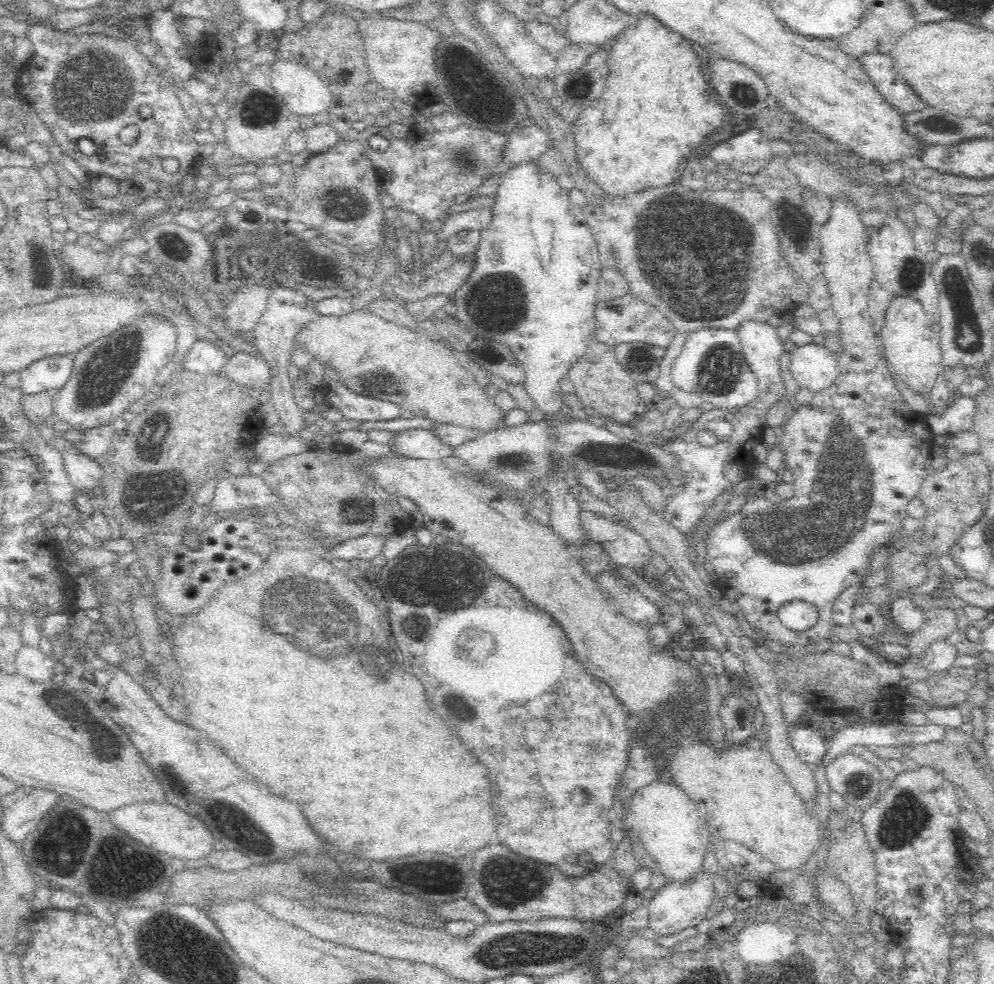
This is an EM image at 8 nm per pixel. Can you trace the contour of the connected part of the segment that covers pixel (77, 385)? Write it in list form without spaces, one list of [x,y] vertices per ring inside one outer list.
[[[155,307],[149,310],[152,310],[150,314],[142,312],[140,316],[132,318],[128,324],[120,326],[110,336],[92,342],[90,346],[82,348],[76,354],[74,372],[68,382],[58,392],[52,394],[53,419],[68,424],[80,434],[84,429],[111,423],[115,417],[122,415],[122,410],[128,411],[133,402],[148,394],[158,370],[170,363],[170,360],[176,356],[176,340],[178,340],[177,328],[172,328],[169,316],[156,310]]]

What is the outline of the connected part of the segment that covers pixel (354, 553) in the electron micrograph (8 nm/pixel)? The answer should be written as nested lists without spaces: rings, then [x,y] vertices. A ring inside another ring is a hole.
[[[366,535],[354,538],[350,542],[343,542],[342,546],[338,546],[334,550],[323,550],[322,552],[328,558],[335,558],[343,562],[349,562],[354,558],[372,560],[378,554],[382,554],[384,546],[386,546],[386,538],[384,536]]]

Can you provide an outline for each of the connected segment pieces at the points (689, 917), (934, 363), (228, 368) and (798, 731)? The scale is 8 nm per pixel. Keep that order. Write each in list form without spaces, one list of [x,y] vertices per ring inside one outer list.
[[[703,872],[699,879],[688,886],[680,887],[678,883],[662,885],[654,896],[645,902],[649,913],[648,934],[652,937],[670,936],[670,934],[684,932],[688,928],[696,929],[696,926],[714,911],[712,904],[716,902],[712,902],[713,878],[711,874]]]
[[[910,297],[893,298],[886,312],[886,324],[878,333],[883,347],[886,348],[885,355],[888,356],[888,364],[894,370],[894,374],[904,382],[906,388],[928,398],[940,376],[938,368],[941,346],[939,336],[934,332],[930,320],[926,320],[920,303]]]
[[[234,354],[232,358],[226,360],[222,370],[215,373],[222,377],[226,376],[236,384],[244,386],[262,386],[268,388],[270,371],[268,365],[260,358],[254,360],[246,354]]]
[[[796,726],[789,732],[791,745],[800,762],[815,766],[827,755],[827,744],[824,733],[812,731],[808,726]]]

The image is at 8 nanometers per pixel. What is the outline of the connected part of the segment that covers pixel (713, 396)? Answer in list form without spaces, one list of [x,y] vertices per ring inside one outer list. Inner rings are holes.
[[[718,327],[701,328],[687,333],[683,349],[674,361],[674,366],[672,366],[672,386],[677,388],[677,392],[672,393],[675,397],[680,396],[678,392],[686,392],[686,394],[696,394],[698,398],[702,398],[708,416],[726,416],[728,414],[725,410],[746,407],[758,394],[756,375],[750,370],[742,354],[742,345],[737,331]]]

